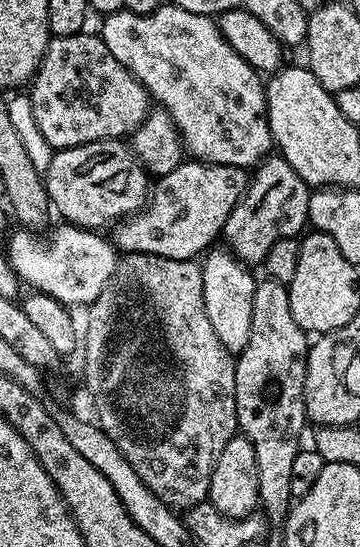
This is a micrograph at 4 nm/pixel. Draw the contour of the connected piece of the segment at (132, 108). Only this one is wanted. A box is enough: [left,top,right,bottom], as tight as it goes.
[29,33,153,151]

